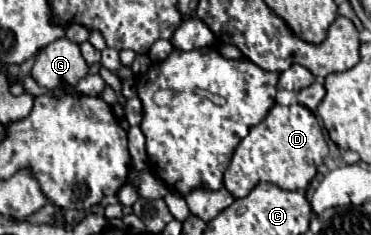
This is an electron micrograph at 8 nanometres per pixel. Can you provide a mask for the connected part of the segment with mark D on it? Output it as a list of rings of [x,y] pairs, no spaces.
[[[297,103],[289,105],[289,107],[275,105],[267,113],[267,117],[259,125],[253,125],[249,129],[249,135],[245,139],[241,139],[241,143],[237,145],[237,149],[233,153],[233,159],[231,159],[231,165],[225,171],[225,189],[235,199],[245,197],[261,181],[273,183],[273,185],[277,185],[285,191],[305,191],[309,187],[309,183],[313,181],[313,177],[317,173],[317,167],[327,157],[327,153],[329,153],[329,149],[327,149],[327,143],[325,143],[325,137],[323,137],[323,129],[319,127],[315,115],[309,109],[305,109],[303,105],[297,105]]]

